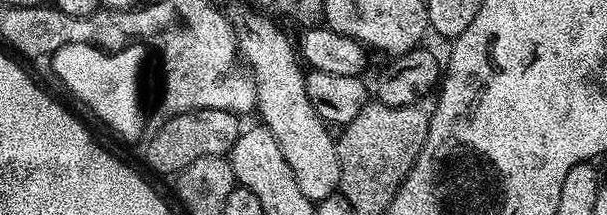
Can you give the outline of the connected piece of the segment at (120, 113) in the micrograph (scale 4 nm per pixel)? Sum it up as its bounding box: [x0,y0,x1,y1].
[52,43,146,141]

